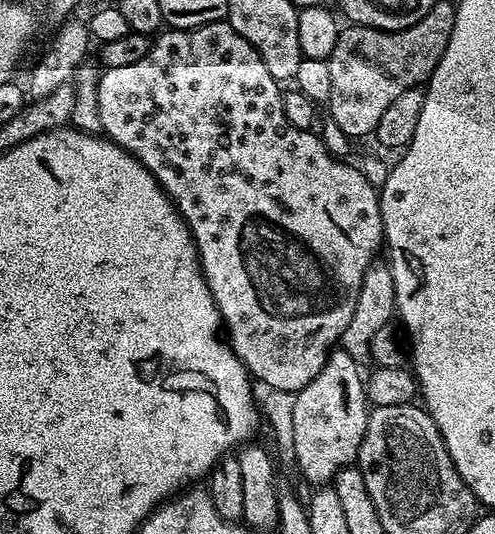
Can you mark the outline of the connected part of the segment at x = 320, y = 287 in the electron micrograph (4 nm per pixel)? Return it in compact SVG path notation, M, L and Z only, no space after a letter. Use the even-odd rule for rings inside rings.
M226 20L210 22L208 26L201 26L197 30L168 29L152 41L149 52L145 52L137 64L107 70L99 80L99 115L103 125L102 133L122 150L128 150L153 175L189 228L195 250L199 254L199 266L203 269L209 292L219 309L229 345L247 367L248 374L252 379L265 381L285 392L293 393L305 388L321 372L329 351L342 339L349 320L353 320L353 308L357 308L361 280L365 280L365 272L376 261L375 253L379 246L381 250L384 245L379 190L366 178L358 165L346 166L349 165L346 161L332 158L318 133L298 130L289 124L280 83L269 76L265 60L261 60L249 40L240 36Z

